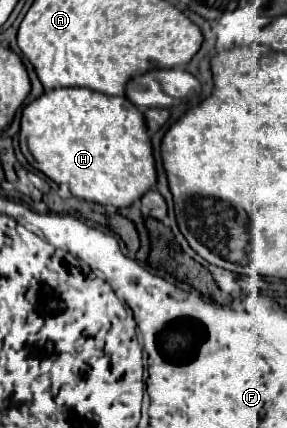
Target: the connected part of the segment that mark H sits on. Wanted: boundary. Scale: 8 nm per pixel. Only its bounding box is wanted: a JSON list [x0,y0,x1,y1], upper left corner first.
[20,87,156,209]

